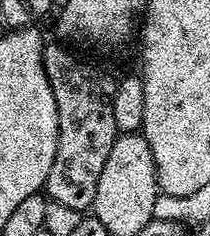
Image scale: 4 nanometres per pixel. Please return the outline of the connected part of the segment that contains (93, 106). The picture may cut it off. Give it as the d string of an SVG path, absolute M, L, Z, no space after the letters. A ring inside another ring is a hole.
M50 42L43 57L47 81L51 81L51 93L55 93L55 109L59 113L55 161L51 165L51 173L47 173L43 191L52 202L85 213L92 208L103 165L119 134L113 108L115 79L76 59L68 46L57 43Z

